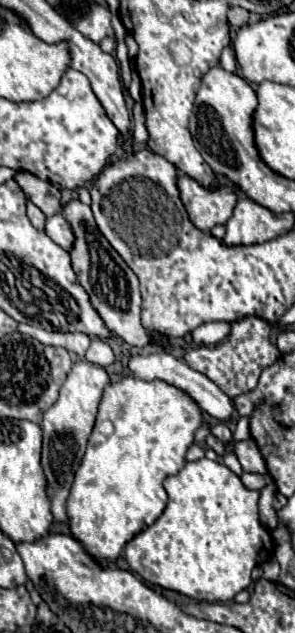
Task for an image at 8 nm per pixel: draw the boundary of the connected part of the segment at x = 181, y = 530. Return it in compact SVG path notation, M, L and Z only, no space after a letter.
M206 457L196 463L186 463L184 469L178 471L178 475L172 475L164 481L164 489L168 491L168 505L164 513L152 525L134 535L124 547L124 557L130 569L148 583L184 593L198 601L234 599L236 593L252 583L252 569L274 555L272 535L260 523L260 493L246 489L240 477L234 475L226 465L210 461Z

